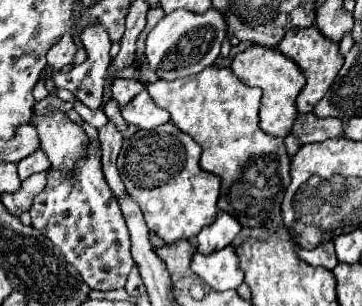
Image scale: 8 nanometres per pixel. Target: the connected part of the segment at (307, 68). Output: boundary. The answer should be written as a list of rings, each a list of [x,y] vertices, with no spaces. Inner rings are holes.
[[[308,27],[308,29],[290,29],[284,39],[278,43],[278,51],[282,51],[286,57],[290,57],[294,63],[300,65],[304,77],[306,77],[306,85],[298,95],[298,111],[300,113],[310,113],[310,109],[314,109],[314,105],[326,95],[326,91],[330,89],[330,85],[334,83],[344,57],[338,51],[338,43],[324,37],[316,27]]]

